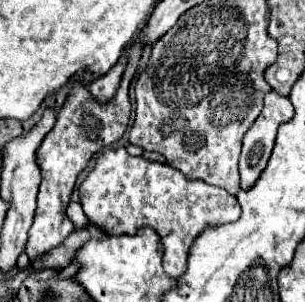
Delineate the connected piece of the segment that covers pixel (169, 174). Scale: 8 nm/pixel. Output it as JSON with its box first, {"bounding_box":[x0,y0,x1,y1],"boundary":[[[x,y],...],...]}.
{"bounding_box":[78,147,240,277],"boundary":[[[112,147],[104,151],[78,191],[86,217],[92,223],[104,227],[108,233],[132,235],[140,227],[152,227],[162,239],[162,265],[170,277],[182,275],[190,243],[206,225],[228,223],[240,217],[238,199],[228,191],[208,185],[200,179],[186,181],[184,175],[168,163],[132,157],[124,147]]]}

